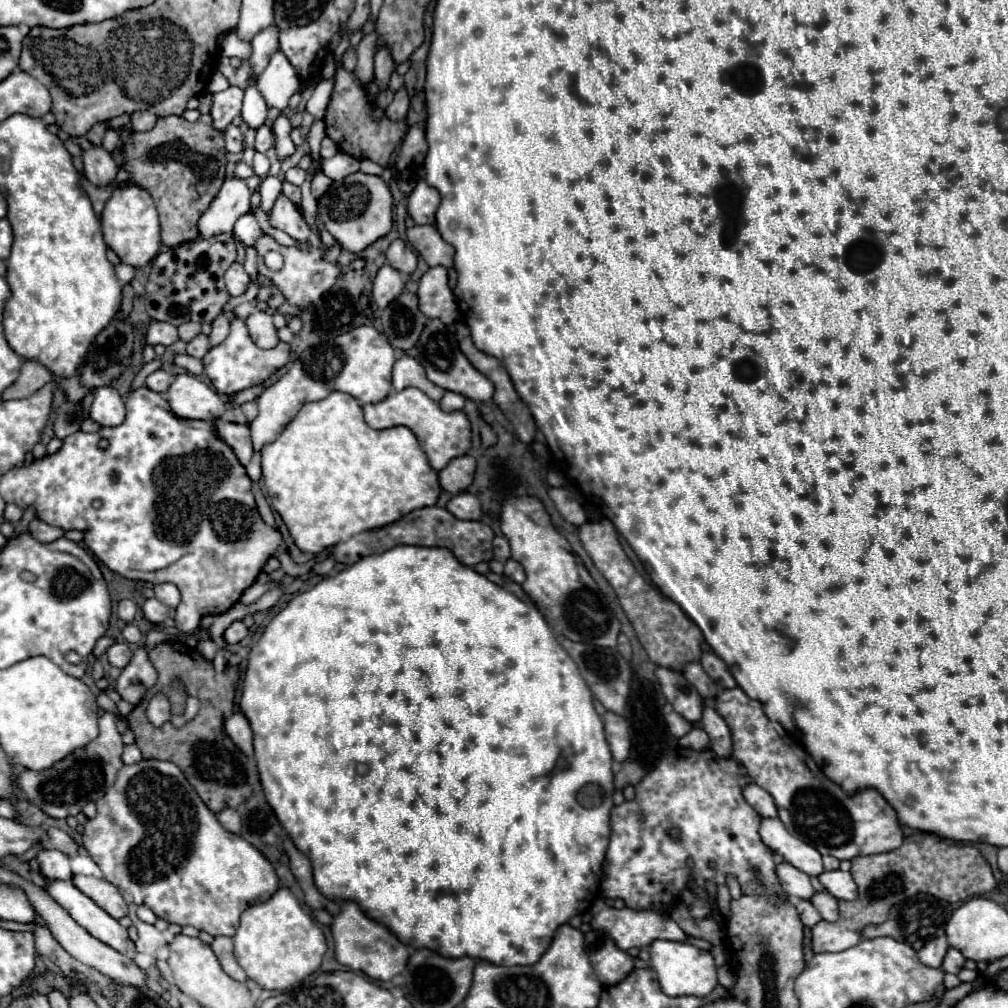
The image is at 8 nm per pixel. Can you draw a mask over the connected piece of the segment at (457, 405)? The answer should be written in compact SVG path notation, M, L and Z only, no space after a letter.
M445 391L443 399L439 401L441 409L451 413L451 411L461 411L465 407L465 397L459 395L459 393L451 393L451 391Z

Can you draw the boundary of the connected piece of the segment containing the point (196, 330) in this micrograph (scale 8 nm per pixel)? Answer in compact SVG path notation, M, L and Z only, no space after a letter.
M183 323L183 325L179 325L179 339L181 341L185 341L185 343L189 343L195 335L199 335L201 333L201 325L199 323Z

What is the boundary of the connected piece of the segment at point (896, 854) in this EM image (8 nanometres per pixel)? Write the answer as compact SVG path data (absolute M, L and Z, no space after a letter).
M915 833L905 837L903 845L889 853L851 859L851 875L859 887L859 897L855 901L839 901L839 921L819 921L811 929L815 953L835 953L857 945L865 925L883 923L893 905L917 893L929 893L937 899L957 903L973 895L985 895L999 887L991 865L973 845L951 843L931 833Z

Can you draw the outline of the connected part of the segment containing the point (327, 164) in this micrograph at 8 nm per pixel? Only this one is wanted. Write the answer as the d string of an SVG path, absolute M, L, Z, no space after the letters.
M337 153L335 157L321 161L321 171L333 181L341 181L343 177L359 171L359 161L347 153Z

